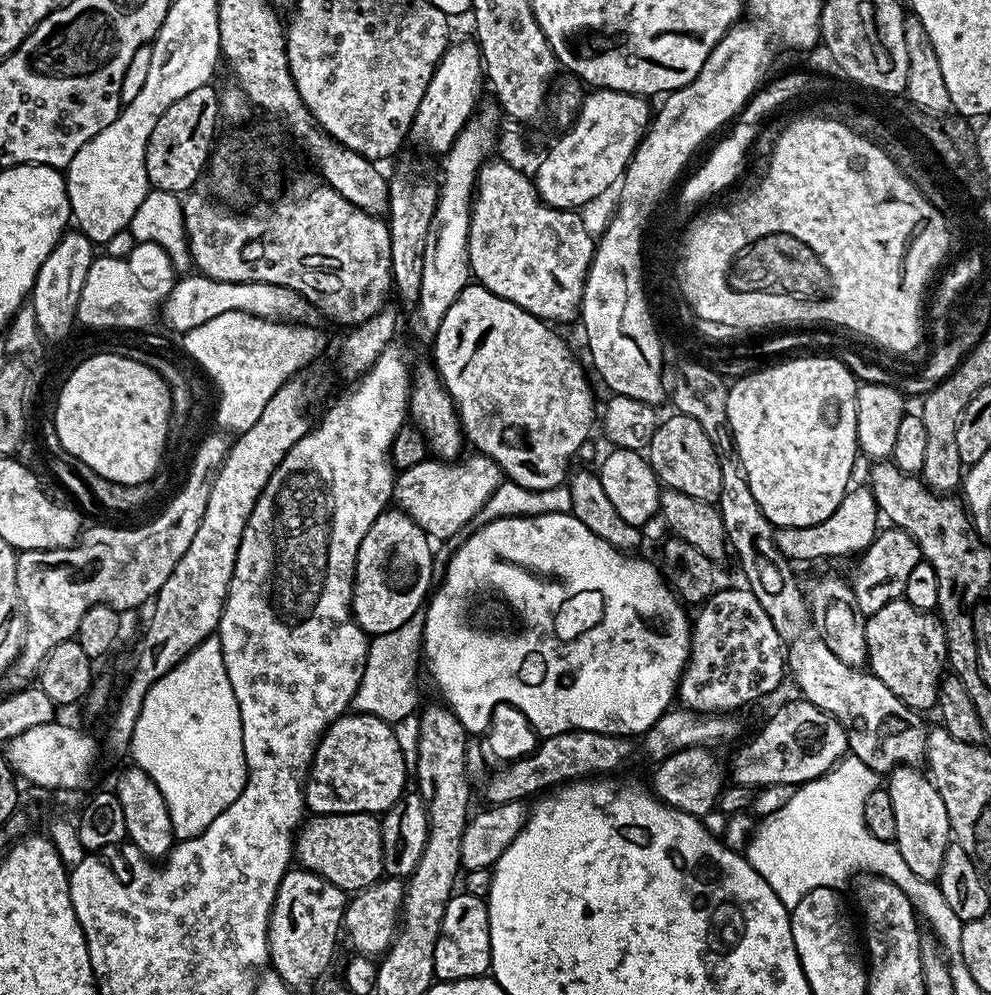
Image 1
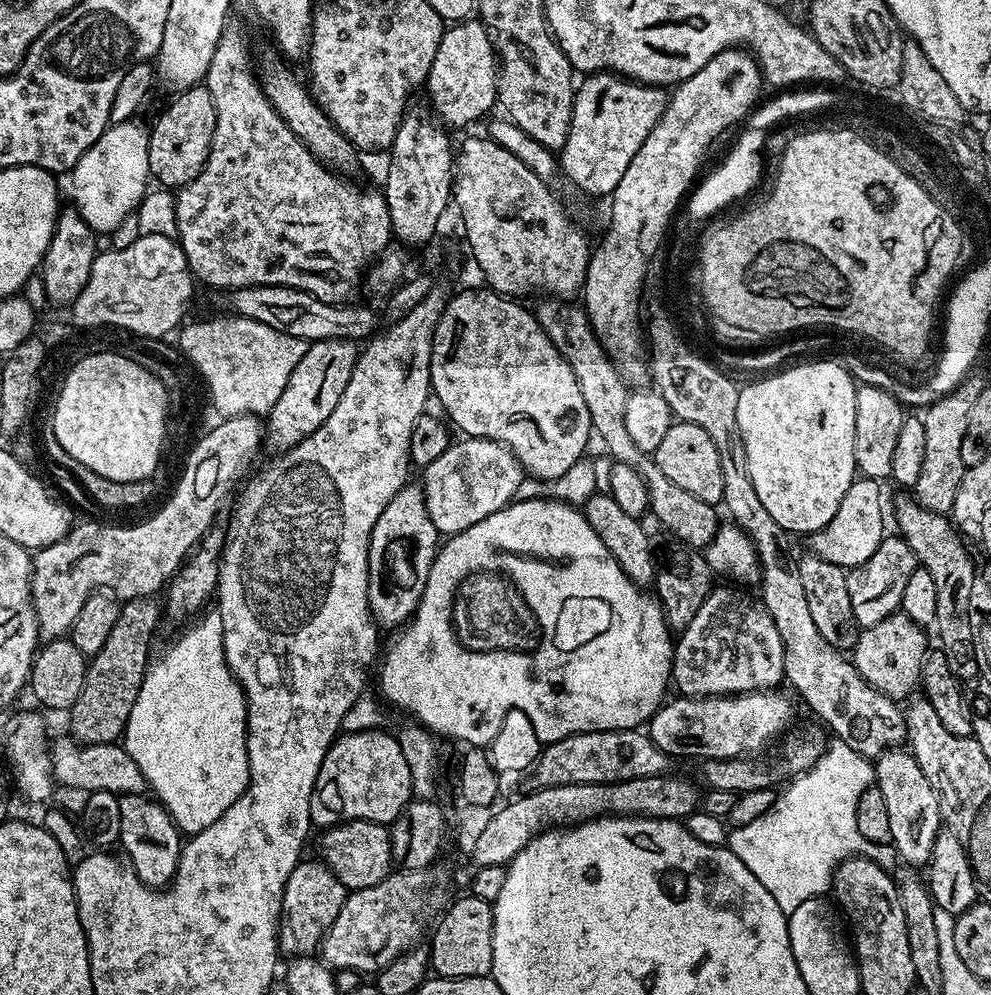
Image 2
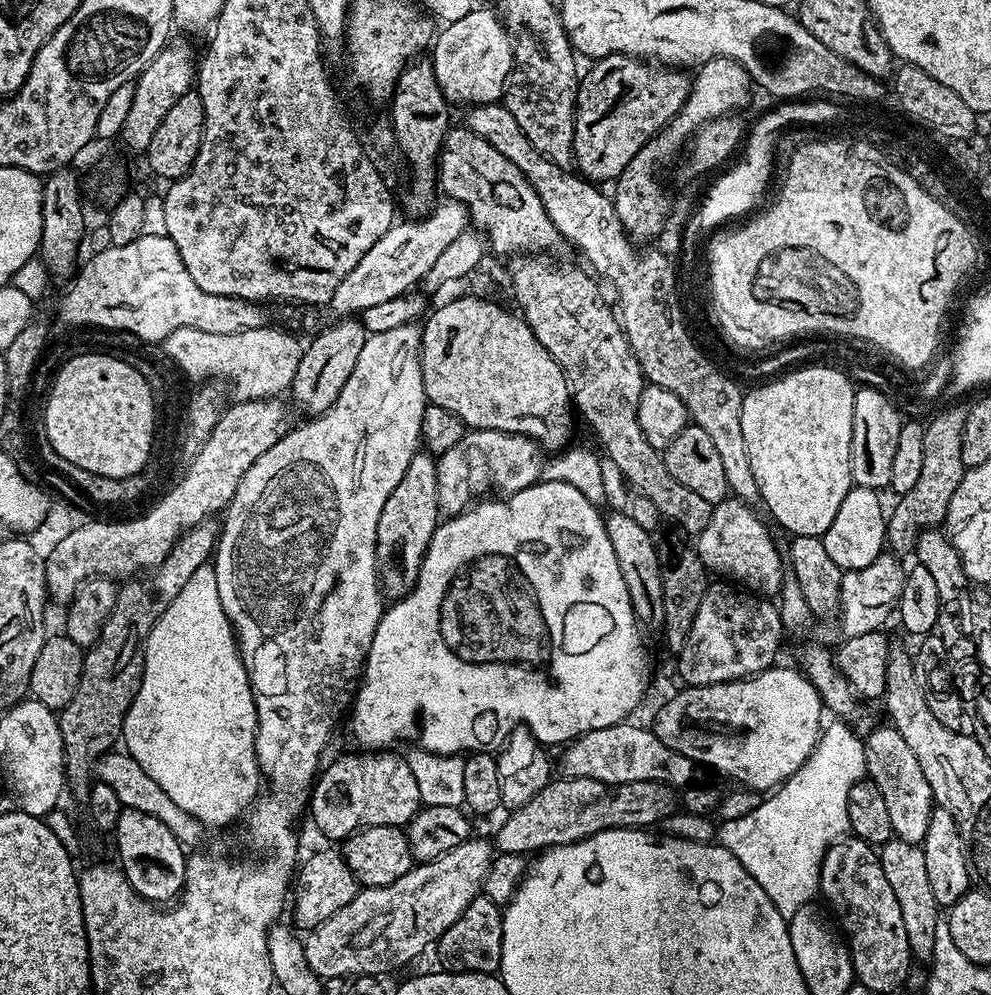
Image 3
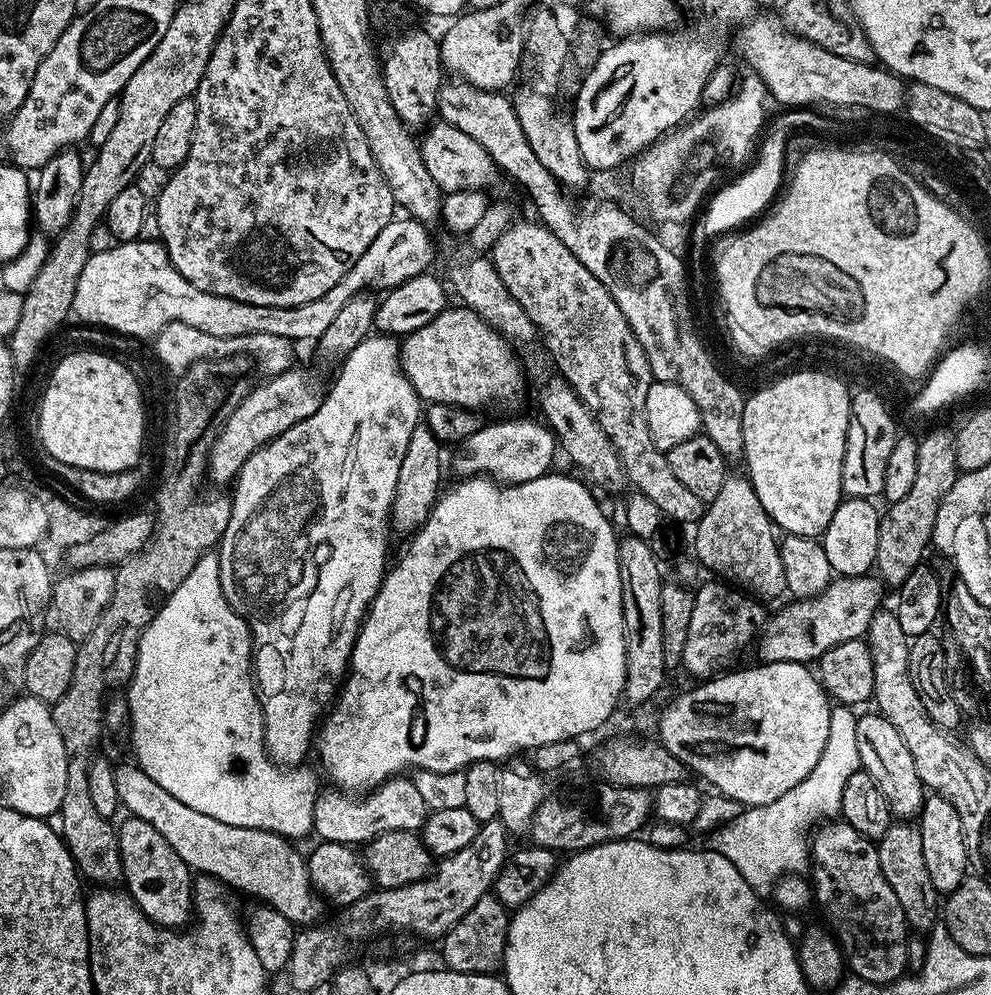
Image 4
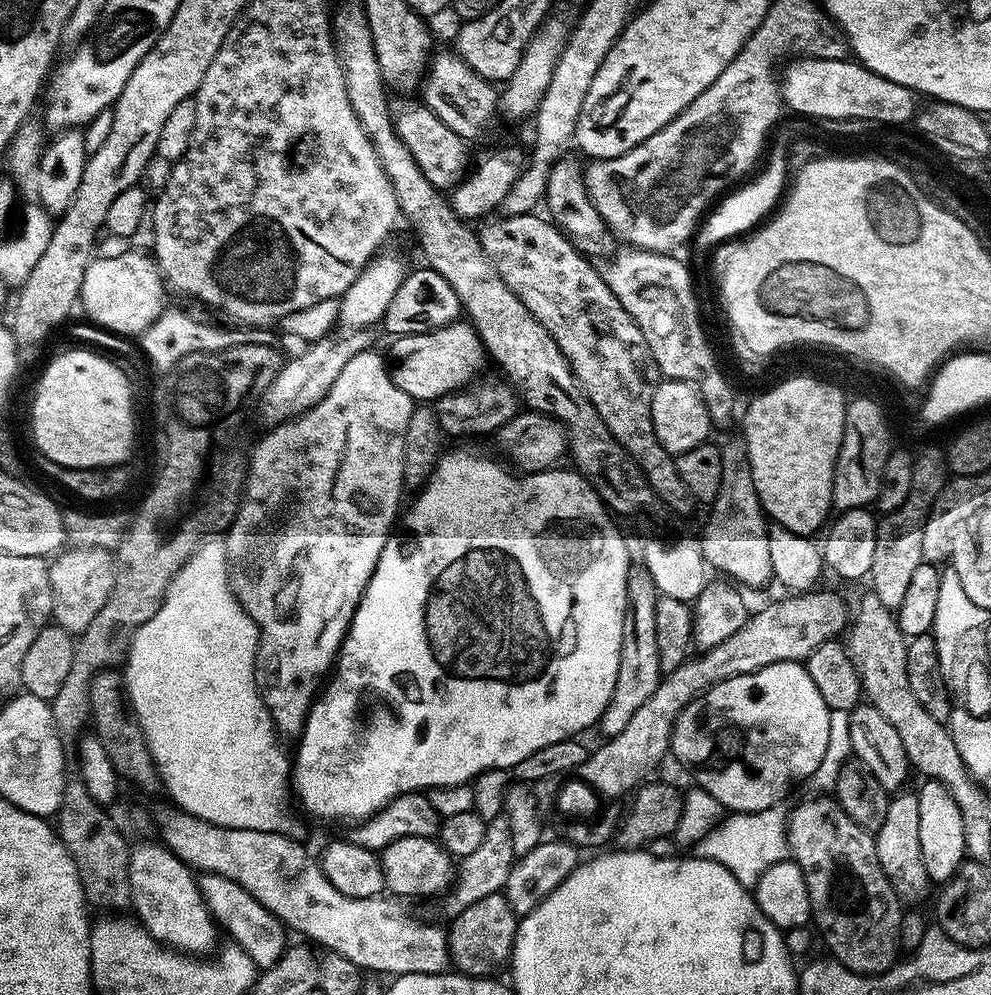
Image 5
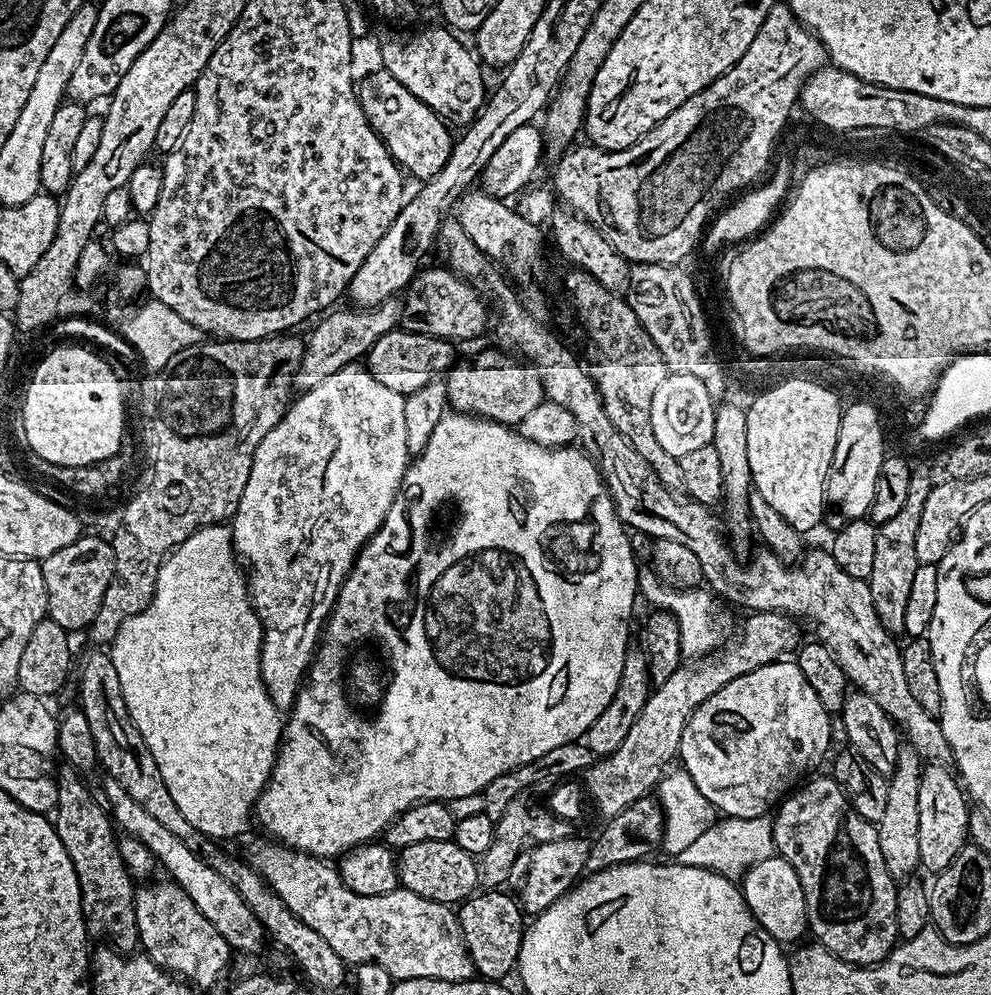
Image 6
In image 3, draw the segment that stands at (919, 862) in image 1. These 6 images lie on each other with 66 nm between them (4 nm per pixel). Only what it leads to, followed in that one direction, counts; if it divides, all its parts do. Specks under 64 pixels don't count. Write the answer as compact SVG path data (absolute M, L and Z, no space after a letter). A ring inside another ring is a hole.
M891 726L874 728L864 740L868 776L878 786L878 790L882 790L882 798L886 798L886 811L890 814L890 826L895 839L923 845L934 807L930 782L926 782L926 774L922 774L922 766L918 766L914 750L906 746L906 738L902 738L898 729Z

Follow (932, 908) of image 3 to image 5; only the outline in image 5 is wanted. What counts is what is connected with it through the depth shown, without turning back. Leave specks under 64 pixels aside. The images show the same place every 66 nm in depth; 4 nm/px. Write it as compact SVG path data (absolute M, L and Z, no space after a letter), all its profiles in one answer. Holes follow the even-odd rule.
M900 790L889 799L886 818L874 833L878 862L901 901L908 906L920 906L928 896L930 881L922 862L922 842L918 839L918 798L916 792Z

